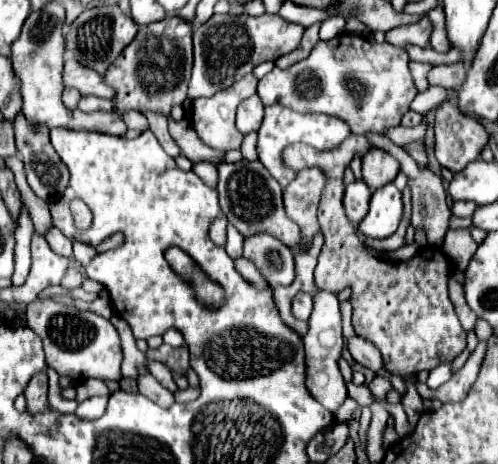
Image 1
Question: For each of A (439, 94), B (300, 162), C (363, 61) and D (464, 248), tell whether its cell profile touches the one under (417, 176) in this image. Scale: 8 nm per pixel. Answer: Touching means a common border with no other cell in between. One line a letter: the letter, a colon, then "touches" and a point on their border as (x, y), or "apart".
A: apart
B: touches (368, 140)
C: touches (374, 133)
D: touches (444, 238)

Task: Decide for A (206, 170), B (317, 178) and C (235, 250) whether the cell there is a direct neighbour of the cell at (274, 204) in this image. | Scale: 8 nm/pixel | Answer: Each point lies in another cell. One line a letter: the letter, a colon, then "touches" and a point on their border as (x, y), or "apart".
A: touches (217, 176)
B: touches (292, 220)
C: touches (237, 229)

